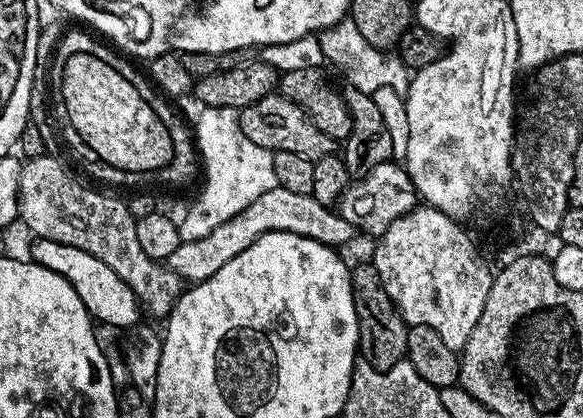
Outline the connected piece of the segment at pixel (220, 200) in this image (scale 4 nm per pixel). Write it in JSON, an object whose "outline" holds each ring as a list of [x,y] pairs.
{"outline":[[[202,107],[199,112],[196,147],[200,152],[201,166],[202,163],[206,166],[206,184],[198,200],[187,209],[186,216],[178,223],[178,237],[184,243],[208,237],[212,229],[220,229],[224,221],[232,221],[236,213],[248,209],[256,197],[278,186],[276,171],[272,169],[272,152],[244,137],[235,108]]]}

